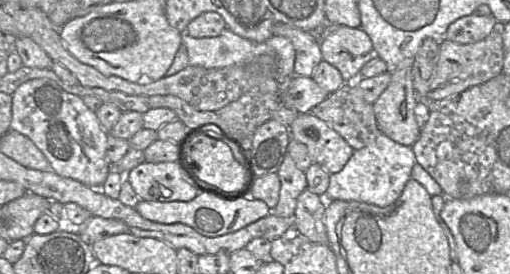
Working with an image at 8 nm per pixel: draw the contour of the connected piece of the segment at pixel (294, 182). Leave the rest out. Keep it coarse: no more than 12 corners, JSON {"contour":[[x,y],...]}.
{"contour":[[286,153],[277,172],[279,202],[272,213],[293,218],[305,172]]}

